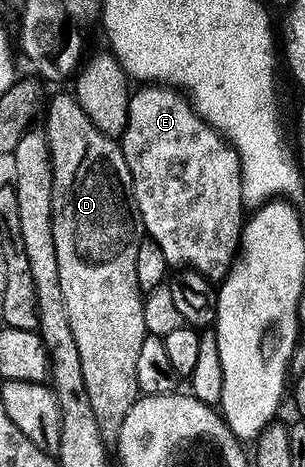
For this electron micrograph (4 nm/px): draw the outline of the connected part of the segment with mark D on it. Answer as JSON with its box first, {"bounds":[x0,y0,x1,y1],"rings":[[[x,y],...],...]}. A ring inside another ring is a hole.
{"bounds":[44,91,148,442],"rings":[[[69,91],[58,92],[48,100],[46,124],[44,131],[50,142],[50,161],[54,167],[54,185],[52,186],[52,242],[56,242],[56,270],[60,270],[60,290],[64,293],[64,306],[68,310],[68,322],[72,330],[72,338],[76,340],[76,350],[80,352],[80,370],[84,376],[84,390],[88,394],[88,402],[92,404],[92,414],[96,416],[102,439],[110,442],[117,437],[120,426],[131,406],[140,398],[136,382],[136,358],[140,354],[140,342],[148,335],[144,326],[144,310],[142,309],[143,293],[140,291],[136,278],[136,256],[144,239],[142,219],[138,217],[138,207],[134,201],[132,190],[132,173],[128,170],[128,162],[122,156],[122,145],[115,137],[105,136],[80,110],[80,102]]]}

